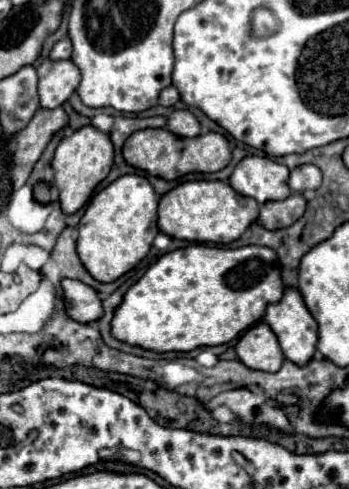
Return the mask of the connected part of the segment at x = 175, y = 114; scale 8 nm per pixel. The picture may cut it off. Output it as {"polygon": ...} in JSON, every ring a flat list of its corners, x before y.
{"polygon":[[173,110,167,118,167,130,181,138,199,136,199,122,189,110]]}

